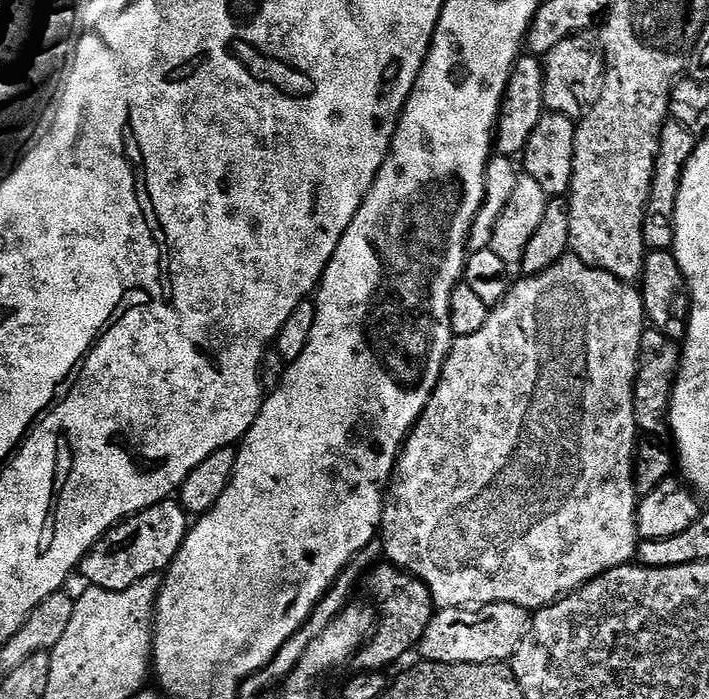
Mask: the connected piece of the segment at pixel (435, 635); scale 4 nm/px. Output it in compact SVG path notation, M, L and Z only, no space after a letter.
M490 604L475 610L445 608L433 615L430 626L422 634L418 645L420 660L429 664L500 664L511 661L520 639L528 633L530 612L513 604Z

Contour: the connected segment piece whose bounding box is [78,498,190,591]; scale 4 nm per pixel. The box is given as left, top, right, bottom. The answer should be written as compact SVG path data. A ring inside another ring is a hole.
M169 498L144 508L114 525L80 559L78 572L88 579L87 583L91 587L106 591L124 591L140 581L147 581L147 576L152 576L155 572L163 573L176 557L176 551L182 546L189 527L189 513L175 499Z

